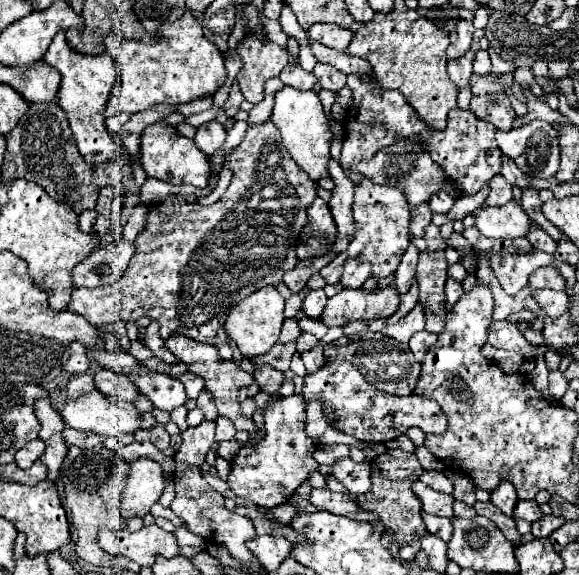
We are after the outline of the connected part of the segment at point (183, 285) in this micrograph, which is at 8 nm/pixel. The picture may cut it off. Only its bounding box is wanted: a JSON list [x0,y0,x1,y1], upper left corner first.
[68,120,318,348]

